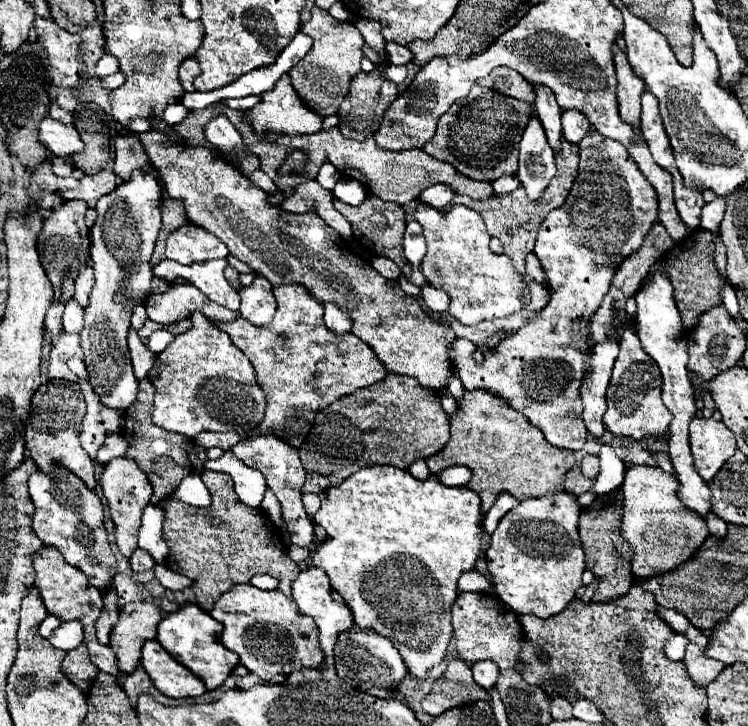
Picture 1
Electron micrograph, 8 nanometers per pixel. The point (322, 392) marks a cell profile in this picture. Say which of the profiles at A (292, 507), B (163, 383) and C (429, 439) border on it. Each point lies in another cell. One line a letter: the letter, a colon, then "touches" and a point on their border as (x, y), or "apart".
A: touches (275, 435)
B: touches (252, 366)
C: touches (338, 399)

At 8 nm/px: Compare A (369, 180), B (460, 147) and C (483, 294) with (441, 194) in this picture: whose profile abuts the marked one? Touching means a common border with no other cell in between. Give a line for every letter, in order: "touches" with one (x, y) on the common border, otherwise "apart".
A: touches (438, 183)
B: apart
C: touches (430, 205)

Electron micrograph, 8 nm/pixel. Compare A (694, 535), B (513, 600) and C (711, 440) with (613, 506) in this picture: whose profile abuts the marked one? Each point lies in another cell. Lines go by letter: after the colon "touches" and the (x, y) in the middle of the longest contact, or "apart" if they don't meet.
A: touches (623, 536)
B: touches (580, 539)
C: apart

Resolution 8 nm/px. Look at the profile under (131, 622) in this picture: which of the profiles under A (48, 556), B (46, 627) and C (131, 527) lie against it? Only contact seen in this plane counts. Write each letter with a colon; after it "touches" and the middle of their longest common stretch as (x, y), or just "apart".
A: touches (115, 659)
B: apart
C: apart

